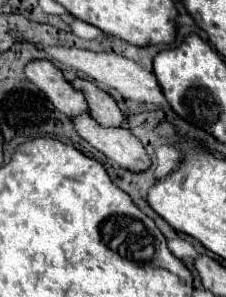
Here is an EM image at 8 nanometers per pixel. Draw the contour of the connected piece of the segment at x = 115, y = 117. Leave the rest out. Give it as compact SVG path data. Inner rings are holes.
M75 78L71 82L75 88L79 88L85 94L85 100L89 102L91 116L105 128L117 128L125 120L125 112L119 108L119 104L97 84L85 80L85 78Z

